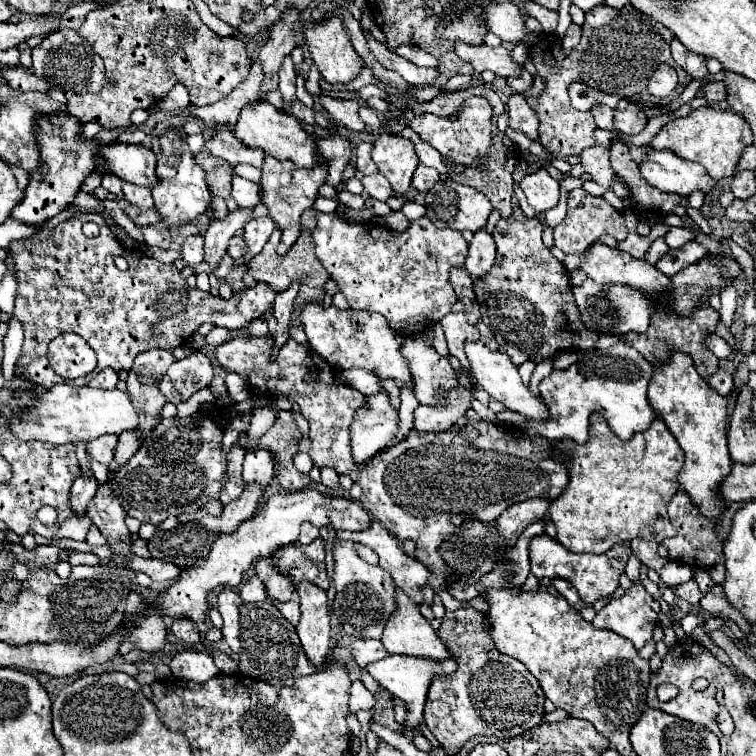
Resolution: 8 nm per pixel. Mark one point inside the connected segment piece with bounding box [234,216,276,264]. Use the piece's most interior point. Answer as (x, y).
(256, 233)

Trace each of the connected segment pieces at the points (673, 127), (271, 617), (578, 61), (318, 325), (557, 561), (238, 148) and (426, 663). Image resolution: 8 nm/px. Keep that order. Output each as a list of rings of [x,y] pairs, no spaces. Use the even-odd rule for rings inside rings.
[[[702,106],[698,110],[692,110],[684,118],[676,118],[668,122],[652,140],[654,148],[660,150],[668,148],[684,160],[702,164],[714,180],[732,176],[736,172],[736,164],[740,156],[744,154],[744,148],[748,148],[750,144],[752,144],[752,130],[748,128],[748,124],[744,124],[744,118],[736,116],[736,112],[718,110],[712,106]]]
[[[224,588],[218,594],[218,610],[224,618],[224,640],[238,654],[240,672],[244,676],[264,680],[274,686],[292,686],[296,678],[318,670],[308,662],[300,638],[296,636],[296,628],[284,620],[284,616],[268,600],[262,602],[262,606],[244,606],[244,600],[240,600],[238,592]]]
[[[626,4],[622,10],[608,8],[608,6],[596,6],[586,14],[586,22],[582,24],[582,40],[574,48],[574,52],[566,57],[562,53],[562,45],[555,37],[552,44],[552,36],[542,38],[538,44],[530,48],[530,56],[536,62],[536,70],[541,78],[544,78],[545,89],[538,98],[528,98],[530,108],[536,112],[540,120],[540,142],[554,152],[558,160],[566,160],[568,156],[580,154],[584,148],[594,146],[592,132],[596,130],[594,118],[590,110],[580,112],[570,104],[568,88],[572,82],[584,82],[592,84],[592,88],[600,88],[602,92],[620,94],[624,98],[636,96],[644,102],[654,102],[660,106],[670,104],[671,98],[655,98],[648,93],[647,84],[650,76],[660,64],[667,64],[676,68],[679,84],[675,92],[679,95],[690,84],[690,76],[678,68],[678,65],[670,56],[670,40],[672,32],[664,28],[660,22],[644,16],[642,12],[634,10],[632,4]]]
[[[312,302],[312,304],[306,304],[302,310],[302,324],[314,352],[318,352],[334,368],[338,370],[366,368],[378,374],[382,380],[394,378],[400,388],[404,386],[412,388],[408,360],[404,360],[404,356],[398,350],[402,344],[402,338],[396,336],[396,332],[392,332],[384,316],[370,314],[370,312],[356,312],[356,310],[338,310],[336,306],[324,308]]]
[[[540,534],[540,536],[534,536],[530,542],[530,568],[536,578],[564,578],[572,582],[582,602],[592,604],[598,598],[608,596],[618,588],[618,578],[624,572],[624,566],[630,554],[632,550],[628,544],[616,544],[604,554],[574,554],[554,538]]]
[[[216,128],[216,132],[206,140],[204,150],[210,152],[212,156],[224,158],[232,166],[244,162],[244,164],[262,168],[262,162],[264,162],[264,150],[242,144],[240,140],[234,138],[234,134],[228,128]]]
[[[390,655],[386,656],[384,660],[378,660],[378,662],[372,662],[366,666],[366,672],[380,684],[384,686],[386,690],[390,690],[390,694],[394,698],[400,698],[406,702],[406,728],[408,730],[414,730],[414,732],[420,732],[420,726],[424,724],[424,716],[422,716],[422,710],[424,710],[424,702],[426,702],[426,692],[428,692],[428,686],[432,682],[434,676],[446,676],[446,674],[452,674],[456,670],[456,662],[452,658],[441,662],[430,661],[430,659],[416,658],[406,655]]]

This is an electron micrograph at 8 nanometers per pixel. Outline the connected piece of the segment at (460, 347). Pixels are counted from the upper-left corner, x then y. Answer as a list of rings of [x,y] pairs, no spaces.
[[[450,312],[440,322],[442,322],[444,334],[446,334],[446,342],[448,342],[450,354],[456,356],[460,360],[460,364],[468,370],[468,360],[466,360],[466,354],[464,354],[464,342],[466,340],[478,340],[480,338],[478,328],[468,324],[464,312],[456,312],[456,314]]]

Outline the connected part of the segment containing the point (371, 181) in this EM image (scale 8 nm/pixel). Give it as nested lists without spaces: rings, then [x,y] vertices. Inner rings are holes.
[[[380,172],[370,174],[370,176],[364,176],[362,178],[362,184],[364,184],[364,192],[368,192],[376,200],[386,202],[392,196],[392,188],[390,188],[388,180]]]

